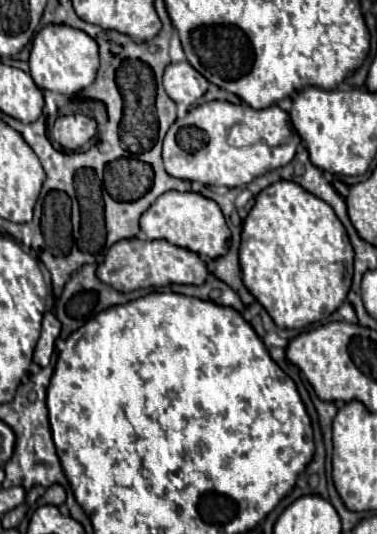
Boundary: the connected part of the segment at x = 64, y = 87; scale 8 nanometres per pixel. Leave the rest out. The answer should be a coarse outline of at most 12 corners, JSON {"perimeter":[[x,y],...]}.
{"perimeter":[[47,25],[29,73],[39,89],[77,95],[95,81],[97,43]]}

